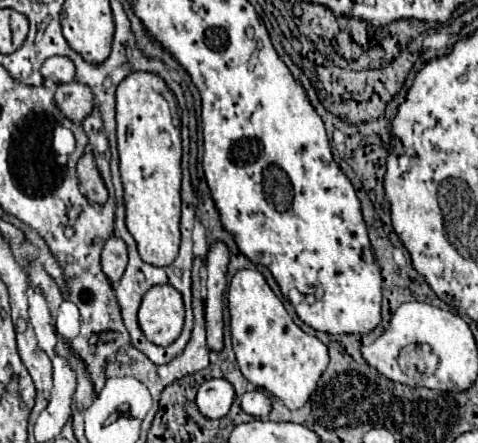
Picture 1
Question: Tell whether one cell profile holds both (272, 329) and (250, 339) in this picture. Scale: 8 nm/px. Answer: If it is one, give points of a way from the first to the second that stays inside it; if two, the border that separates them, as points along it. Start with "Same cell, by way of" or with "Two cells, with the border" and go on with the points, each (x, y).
Same cell, by way of (263, 340)

